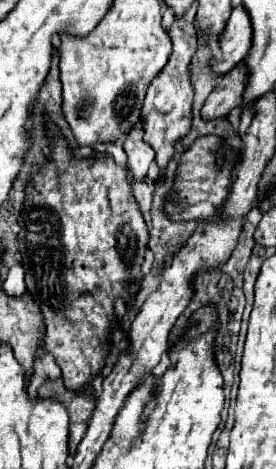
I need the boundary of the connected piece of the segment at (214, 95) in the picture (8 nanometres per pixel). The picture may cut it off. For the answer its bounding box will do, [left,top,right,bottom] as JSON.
[201,66,245,118]

